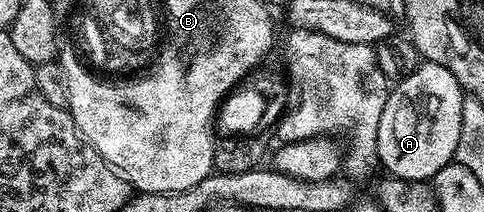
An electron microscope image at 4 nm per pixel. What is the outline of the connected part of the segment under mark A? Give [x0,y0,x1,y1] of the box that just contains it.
[377,60,465,182]

